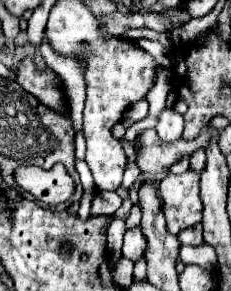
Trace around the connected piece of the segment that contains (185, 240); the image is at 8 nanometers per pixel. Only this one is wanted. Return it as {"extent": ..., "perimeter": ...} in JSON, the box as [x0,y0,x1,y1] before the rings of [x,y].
{"extent":[178,224,202,246],"perimeter":[[[194,224],[194,228],[186,228],[186,232],[178,234],[178,240],[182,244],[190,244],[190,246],[202,244],[202,224]]]}

